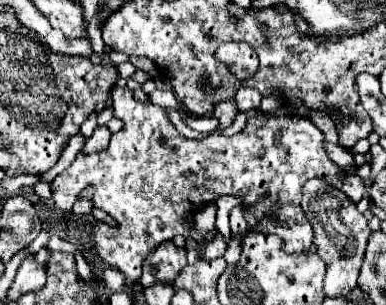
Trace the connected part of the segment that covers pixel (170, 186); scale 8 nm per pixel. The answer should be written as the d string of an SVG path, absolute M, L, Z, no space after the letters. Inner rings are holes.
M128 86L118 87L112 91L112 109L114 117L118 117L124 125L122 129L112 135L110 145L104 151L92 153L92 155L78 155L74 163L60 173L52 181L52 199L62 211L70 211L70 207L76 201L76 195L86 187L94 185L94 205L106 211L116 225L108 225L104 221L96 221L94 225L88 225L84 229L88 233L88 241L94 245L96 253L106 261L108 265L116 267L126 275L126 279L140 279L142 263L158 243L174 239L176 235L190 237L190 229L194 225L194 217L190 221L184 219L190 211L198 211L204 205L216 203L220 195L236 195L244 201L244 219L248 225L248 231L258 233L272 233L278 235L284 245L282 249L286 253L296 253L302 249L308 249L312 243L312 225L308 223L302 207L300 207L300 189L302 185L312 177L324 177L338 189L346 189L348 195L354 195L352 199L358 201L364 195L364 183L358 179L342 179L338 175L338 167L334 161L330 161L326 149L324 149L324 133L304 117L280 117L280 119L262 119L254 117L248 119L248 125L242 133L224 137L224 135L210 135L200 139L186 139L176 131L168 115L164 115L162 107L156 105L142 105L133 97L133 90Z

